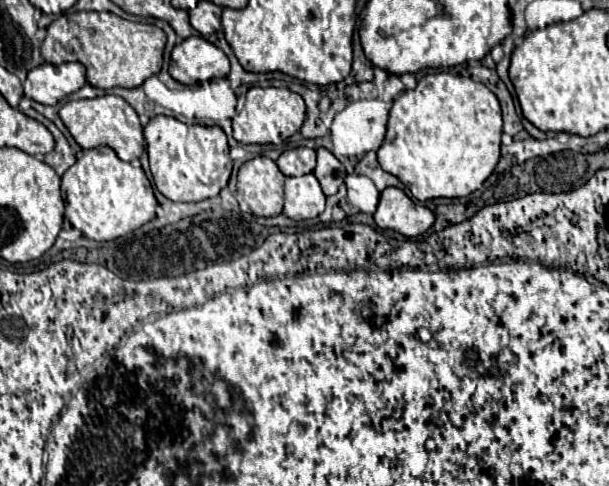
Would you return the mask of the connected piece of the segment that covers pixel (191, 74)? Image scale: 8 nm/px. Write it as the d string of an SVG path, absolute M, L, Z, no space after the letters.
M191 37L175 45L171 53L169 73L183 85L223 79L229 75L229 59L219 47L211 45L203 37Z

